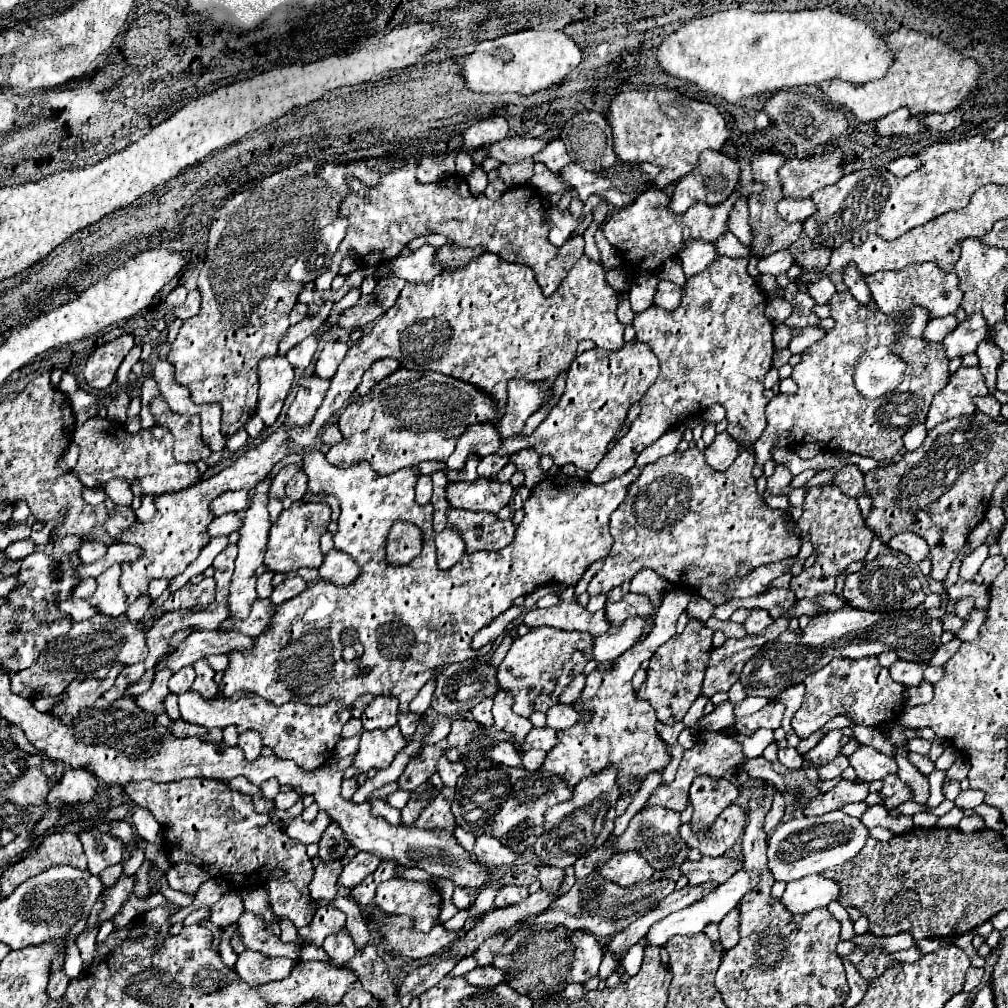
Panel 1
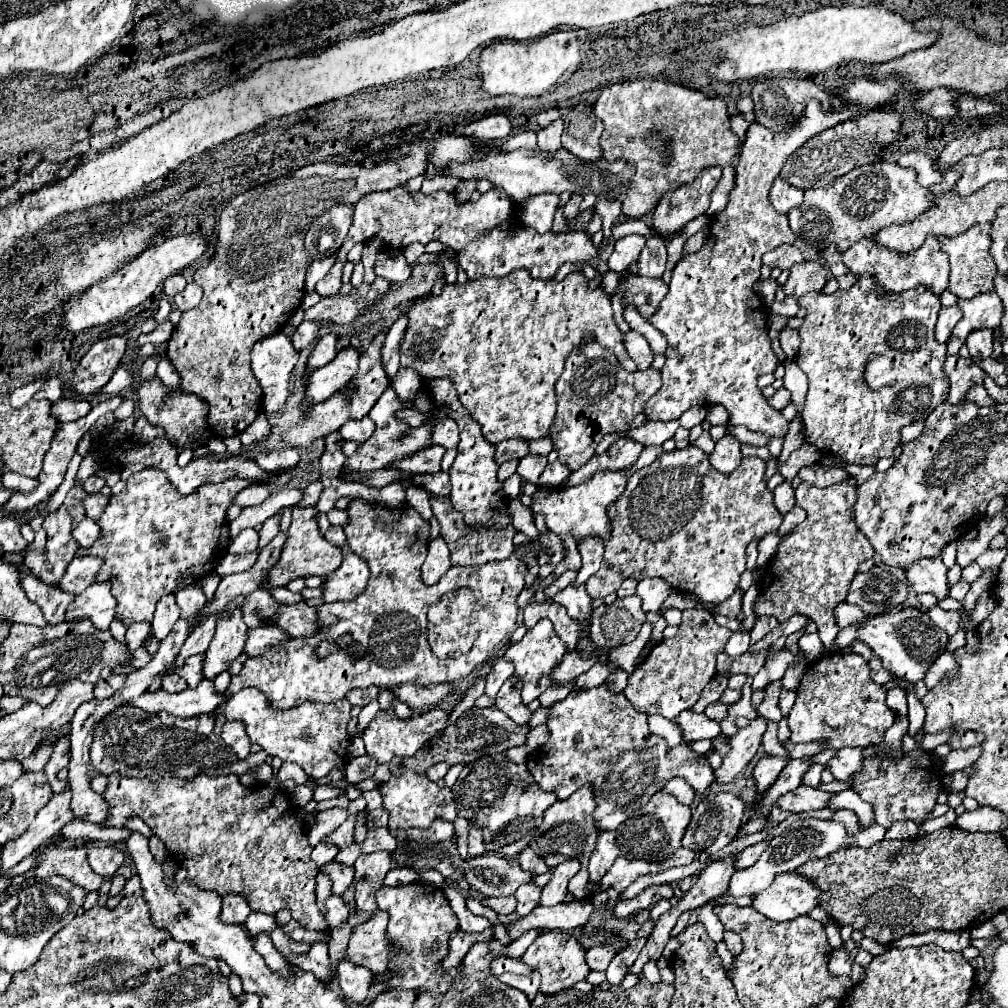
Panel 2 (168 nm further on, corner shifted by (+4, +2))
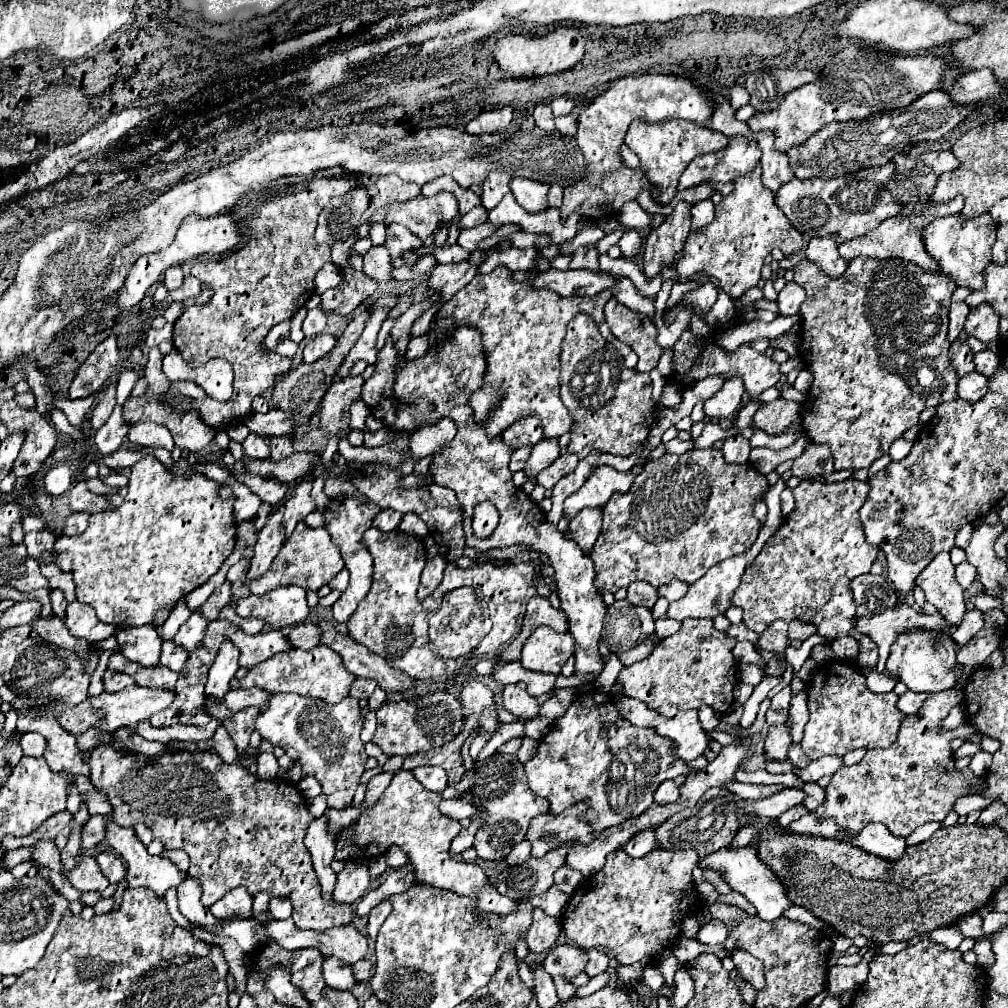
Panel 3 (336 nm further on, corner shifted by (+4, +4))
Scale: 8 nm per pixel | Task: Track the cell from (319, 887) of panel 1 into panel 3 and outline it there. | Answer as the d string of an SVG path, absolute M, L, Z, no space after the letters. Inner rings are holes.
M351 860L337 874L337 886L335 886L333 898L335 898L335 902L353 904L363 898L367 886L369 886L367 864L359 862L359 860Z

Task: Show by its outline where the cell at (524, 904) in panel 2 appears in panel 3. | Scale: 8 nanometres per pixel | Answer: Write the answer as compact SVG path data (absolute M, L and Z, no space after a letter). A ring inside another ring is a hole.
M551 886L551 890L547 890L547 894L543 896L533 896L529 900L533 906L541 908L545 914L549 916L561 916L563 910L567 908L567 902L569 902L569 896L559 892L557 886Z

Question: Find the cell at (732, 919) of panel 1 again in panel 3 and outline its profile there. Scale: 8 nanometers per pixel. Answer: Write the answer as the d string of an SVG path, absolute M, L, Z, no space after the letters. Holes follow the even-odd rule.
M737 948L737 950L731 952L731 958L735 962L735 968L737 968L739 976L743 980L747 980L749 984L753 984L755 990L765 986L765 982L763 982L763 964L755 956L751 956L747 950Z

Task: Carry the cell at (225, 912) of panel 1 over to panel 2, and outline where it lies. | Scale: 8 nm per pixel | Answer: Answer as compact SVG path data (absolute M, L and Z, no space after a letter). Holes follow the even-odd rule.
M231 894L231 896L223 896L223 908L219 918L223 920L223 924L245 924L249 912L251 908L247 900L239 894Z

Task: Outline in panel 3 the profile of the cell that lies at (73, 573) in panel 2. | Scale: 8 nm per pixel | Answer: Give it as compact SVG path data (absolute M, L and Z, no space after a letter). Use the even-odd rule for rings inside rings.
M59 570L57 574L49 576L47 580L49 580L49 588L61 590L61 592L65 594L65 600L67 600L67 602L73 602L73 600L75 600L75 582L73 582L71 574Z

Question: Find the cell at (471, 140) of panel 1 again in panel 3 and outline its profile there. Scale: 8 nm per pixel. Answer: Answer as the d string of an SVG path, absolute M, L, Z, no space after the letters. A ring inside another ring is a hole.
M499 108L499 110L489 110L481 112L467 124L467 134L493 134L505 130L513 120L513 108Z

